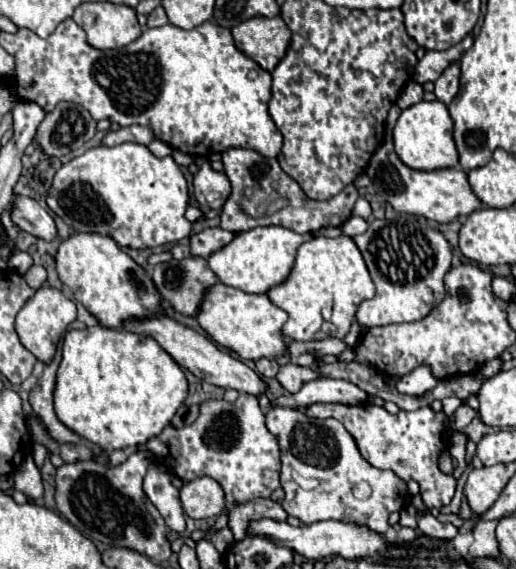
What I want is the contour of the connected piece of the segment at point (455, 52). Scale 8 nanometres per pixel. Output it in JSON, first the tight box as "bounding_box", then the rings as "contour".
{"bounding_box":[413,33,473,85],"contour":[[[469,33],[461,43],[445,49],[445,51],[427,51],[425,57],[417,63],[415,73],[413,73],[413,81],[423,85],[429,81],[435,81],[453,61],[461,59],[461,55],[473,45],[473,35]]]}

